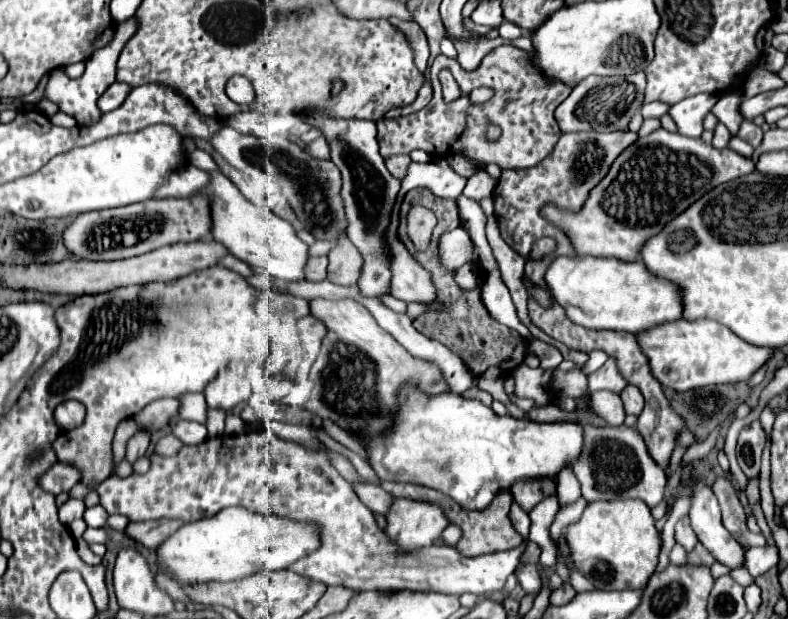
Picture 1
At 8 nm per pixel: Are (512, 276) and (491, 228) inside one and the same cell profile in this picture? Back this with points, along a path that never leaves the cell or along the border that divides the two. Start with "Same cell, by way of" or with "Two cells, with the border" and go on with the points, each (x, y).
Same cell, by way of (500, 253)

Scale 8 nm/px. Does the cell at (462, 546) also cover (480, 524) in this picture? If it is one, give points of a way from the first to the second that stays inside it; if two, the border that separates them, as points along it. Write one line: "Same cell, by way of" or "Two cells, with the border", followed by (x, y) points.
Same cell, by way of (472, 537)

